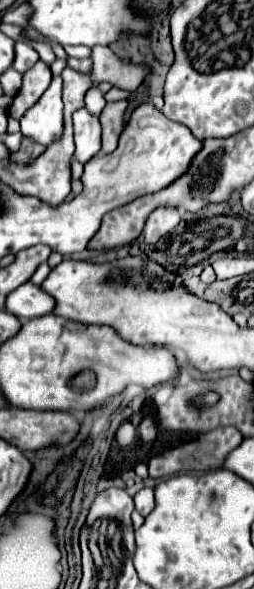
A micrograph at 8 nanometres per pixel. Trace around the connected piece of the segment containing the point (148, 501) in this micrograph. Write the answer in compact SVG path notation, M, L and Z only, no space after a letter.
M144 487L144 489L140 489L136 495L134 495L134 503L136 503L136 511L142 515L142 517L146 517L152 509L154 509L154 493L152 493L152 489L150 487Z

